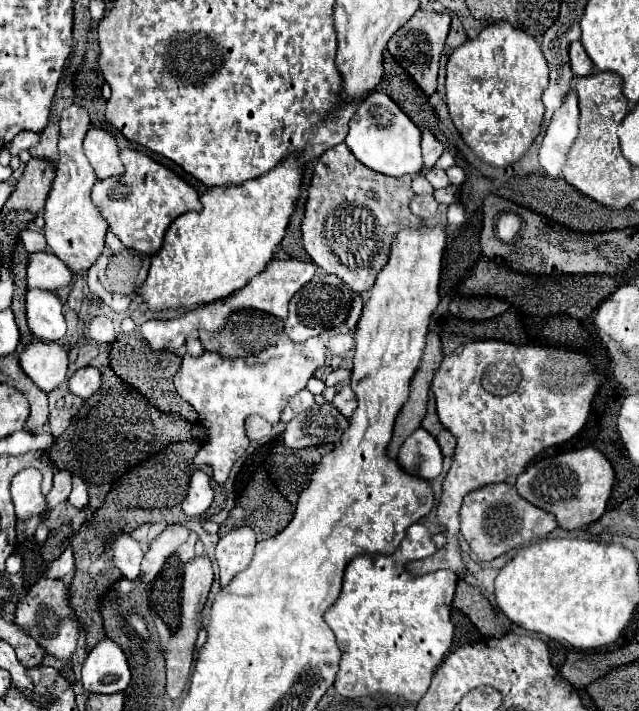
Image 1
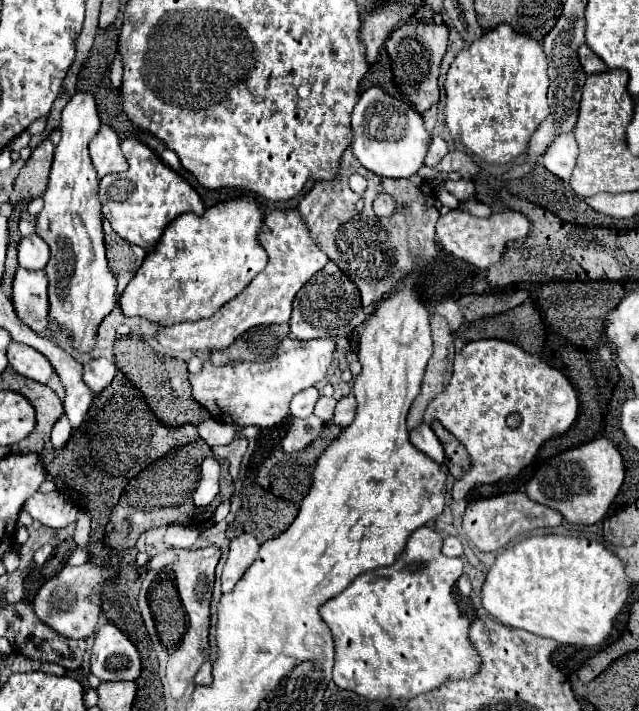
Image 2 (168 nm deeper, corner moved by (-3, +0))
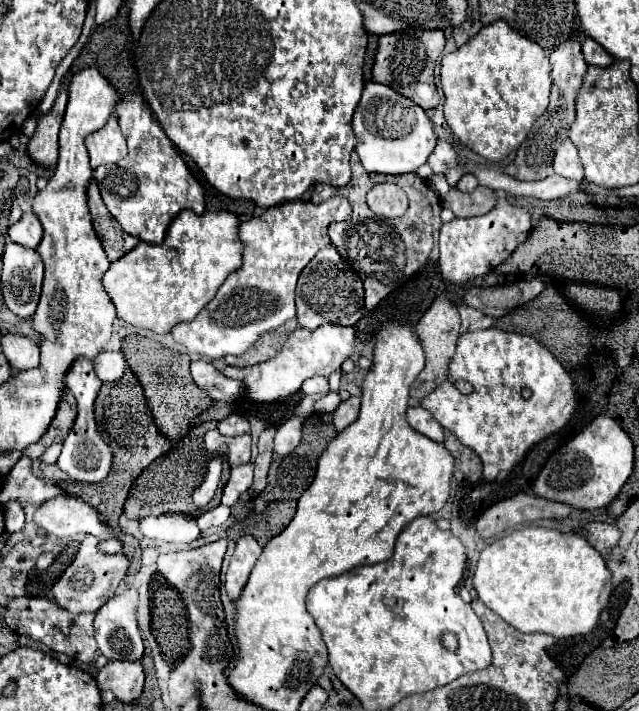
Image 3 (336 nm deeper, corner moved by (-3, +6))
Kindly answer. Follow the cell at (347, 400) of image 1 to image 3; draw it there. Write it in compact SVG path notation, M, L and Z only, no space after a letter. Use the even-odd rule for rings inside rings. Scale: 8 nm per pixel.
M350 396L334 412L334 426L336 426L336 430L342 432L346 426L350 426L358 418L358 414L360 414L360 398Z

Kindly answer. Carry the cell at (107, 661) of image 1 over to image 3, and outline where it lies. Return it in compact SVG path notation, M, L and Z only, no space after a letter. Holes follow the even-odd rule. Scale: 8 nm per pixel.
M128 588L126 592L112 596L98 612L94 618L96 626L96 642L100 652L108 660L140 660L144 654L144 644L142 636L138 632L138 620L136 620L136 608L138 608L138 590Z

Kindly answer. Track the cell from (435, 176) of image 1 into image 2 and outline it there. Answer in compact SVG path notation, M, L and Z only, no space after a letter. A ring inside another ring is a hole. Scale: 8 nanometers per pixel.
M448 178L442 180L442 186L452 194L456 196L460 202L464 200L470 200L474 196L474 184L470 180L458 180L458 182L452 182Z

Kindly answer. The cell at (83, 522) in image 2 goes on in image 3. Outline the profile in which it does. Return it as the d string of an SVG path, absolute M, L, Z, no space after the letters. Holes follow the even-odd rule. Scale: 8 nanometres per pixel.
M86 536L80 544L80 550L74 558L74 562L66 568L66 572L60 576L60 580L52 588L54 600L66 608L68 612L96 612L102 608L110 596L114 596L118 584L128 574L128 558L124 554L106 554L98 548L98 540L94 536Z

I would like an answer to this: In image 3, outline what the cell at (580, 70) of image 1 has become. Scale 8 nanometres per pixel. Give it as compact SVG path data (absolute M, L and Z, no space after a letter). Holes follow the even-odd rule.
M584 38L582 54L584 54L584 60L592 66L610 66L614 62L614 58L592 38Z

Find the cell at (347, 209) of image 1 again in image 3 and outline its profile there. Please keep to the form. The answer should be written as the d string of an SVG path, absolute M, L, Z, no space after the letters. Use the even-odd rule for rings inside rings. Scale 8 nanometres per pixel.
M352 152L352 182L346 188L336 188L328 184L316 184L312 202L320 204L322 200L328 200L336 192L342 192L354 206L354 212L348 220L340 224L330 224L328 234L340 256L344 258L346 264L352 268L358 268L358 274L364 282L366 290L366 310L374 310L380 300L384 300L394 288L396 282L408 280L412 274L416 274L420 268L426 266L428 256L434 246L434 232L440 230L442 220L440 220L440 200L438 196L428 188L428 184L418 176L418 174L402 174L402 176L378 176L378 174L368 174L356 152ZM380 182L394 182L404 188L410 200L410 208L402 218L380 218L372 214L366 206L366 192Z

